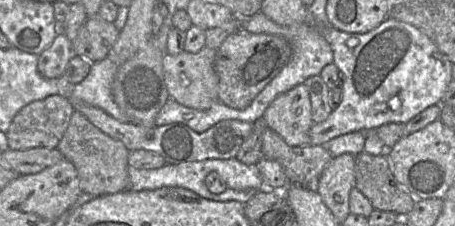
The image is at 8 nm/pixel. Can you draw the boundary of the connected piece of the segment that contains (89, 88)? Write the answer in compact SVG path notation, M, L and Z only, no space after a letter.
M107 57L91 63L87 77L77 85L66 85L69 97L97 107L120 122L130 122L113 96L113 81L118 67Z

